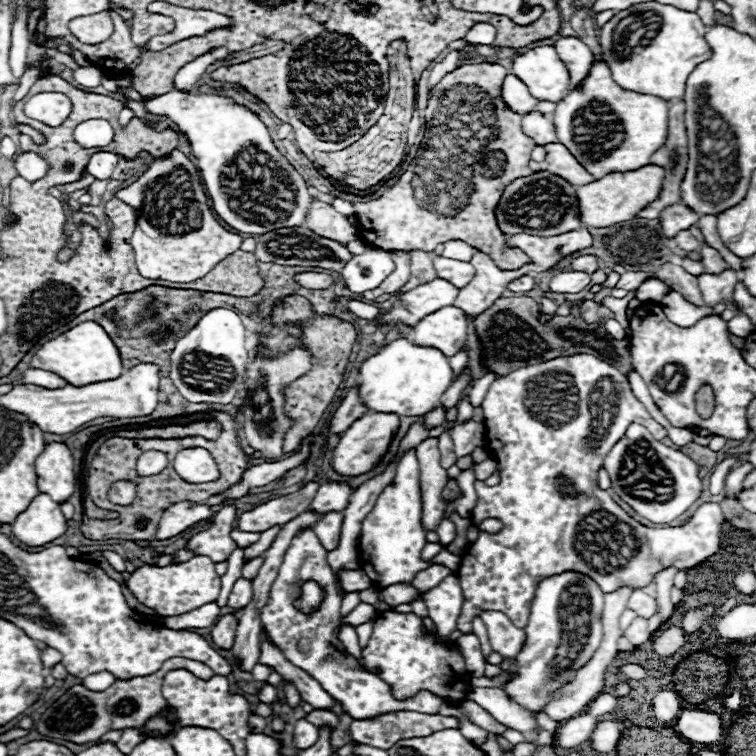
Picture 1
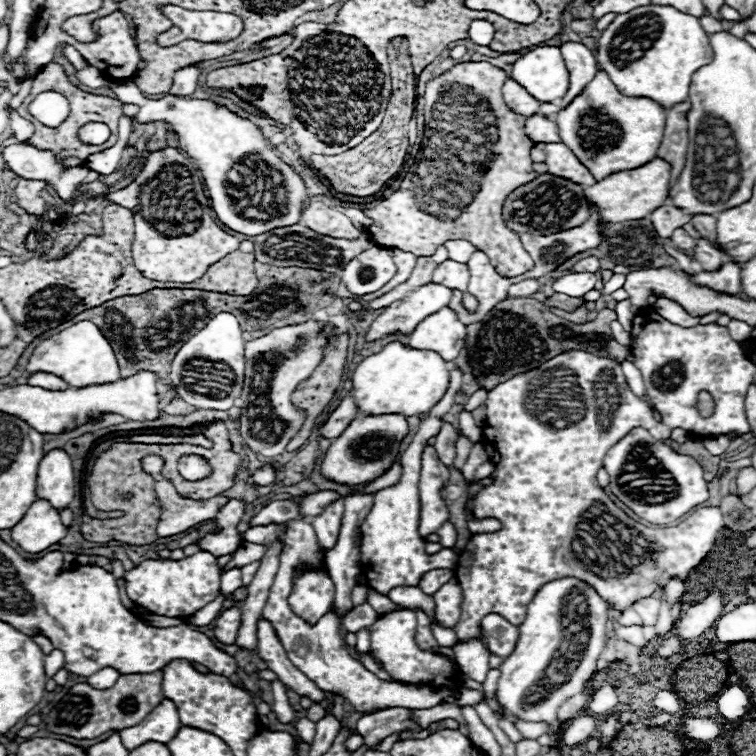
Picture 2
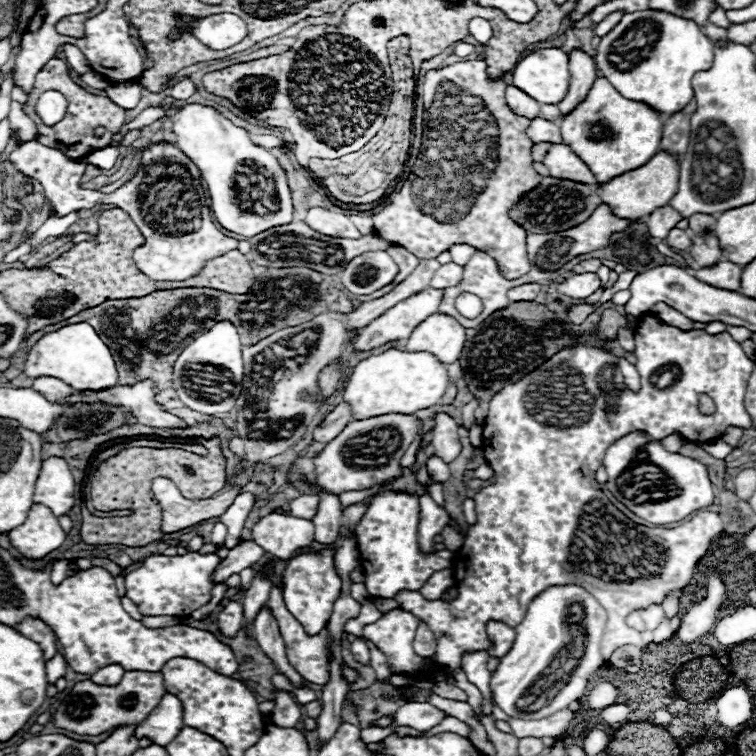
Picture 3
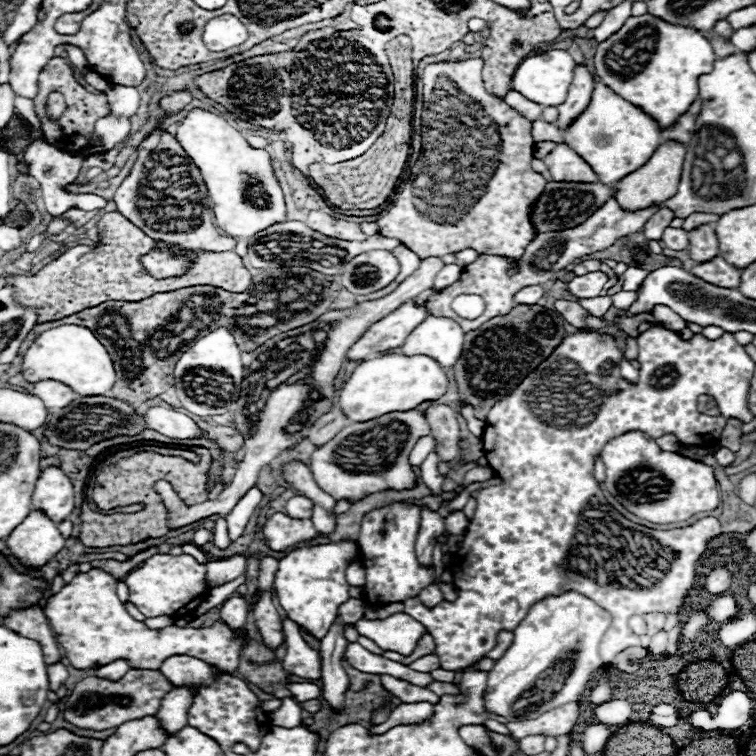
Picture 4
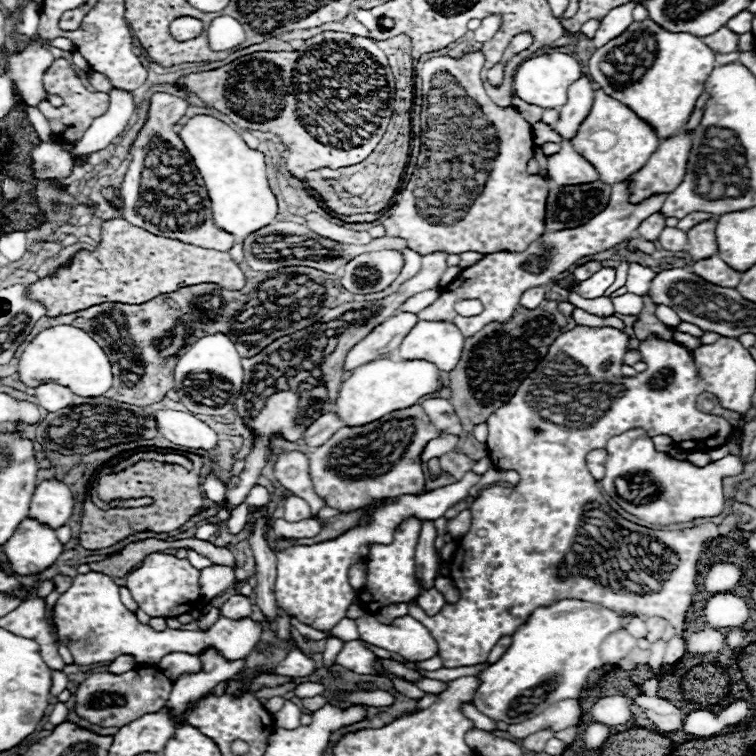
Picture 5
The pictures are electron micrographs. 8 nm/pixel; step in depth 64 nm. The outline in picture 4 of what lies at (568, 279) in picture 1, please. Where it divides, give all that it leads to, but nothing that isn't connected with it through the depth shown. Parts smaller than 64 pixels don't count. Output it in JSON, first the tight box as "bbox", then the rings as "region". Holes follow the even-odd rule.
{"bbox":[566,272,608,298],"region":[[[588,272],[584,276],[574,276],[566,284],[566,288],[576,298],[596,298],[596,296],[600,296],[600,292],[602,292],[606,282],[608,282],[606,274],[602,274],[602,272]]]}

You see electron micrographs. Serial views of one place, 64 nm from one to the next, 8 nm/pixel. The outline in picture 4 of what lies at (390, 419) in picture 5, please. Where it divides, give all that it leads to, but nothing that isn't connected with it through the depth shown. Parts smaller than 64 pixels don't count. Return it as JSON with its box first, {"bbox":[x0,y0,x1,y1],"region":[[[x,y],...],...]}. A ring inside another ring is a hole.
{"bbox":[310,410,430,500],"region":[[[418,410],[386,414],[370,422],[352,422],[344,426],[328,444],[312,452],[310,470],[314,482],[334,500],[362,500],[372,492],[386,488],[412,488],[416,476],[408,464],[408,454],[420,436],[430,436],[430,426]]]}

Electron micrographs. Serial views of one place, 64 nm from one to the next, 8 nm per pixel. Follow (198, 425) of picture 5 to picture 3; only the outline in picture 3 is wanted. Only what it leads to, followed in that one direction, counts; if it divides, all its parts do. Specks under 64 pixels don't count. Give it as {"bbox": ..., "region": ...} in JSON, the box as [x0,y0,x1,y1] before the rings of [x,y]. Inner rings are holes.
{"bbox":[80,380,176,428],"region":[[[142,380],[136,384],[126,386],[114,386],[98,392],[80,392],[88,402],[100,400],[108,402],[112,406],[122,406],[136,422],[146,426],[158,426],[158,428],[174,428],[176,418],[168,412],[164,412],[156,400],[154,400],[154,384],[150,380]]]}

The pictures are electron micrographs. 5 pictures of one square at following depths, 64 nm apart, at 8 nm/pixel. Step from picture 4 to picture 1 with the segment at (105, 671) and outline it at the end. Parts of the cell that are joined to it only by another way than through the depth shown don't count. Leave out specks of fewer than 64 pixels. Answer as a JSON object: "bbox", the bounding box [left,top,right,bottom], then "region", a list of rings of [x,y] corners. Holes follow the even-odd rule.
{"bbox":[82,672,116,690],"region":[[[98,672],[98,674],[92,674],[92,676],[86,676],[82,680],[82,684],[90,690],[106,690],[116,678],[110,674],[110,672]]]}

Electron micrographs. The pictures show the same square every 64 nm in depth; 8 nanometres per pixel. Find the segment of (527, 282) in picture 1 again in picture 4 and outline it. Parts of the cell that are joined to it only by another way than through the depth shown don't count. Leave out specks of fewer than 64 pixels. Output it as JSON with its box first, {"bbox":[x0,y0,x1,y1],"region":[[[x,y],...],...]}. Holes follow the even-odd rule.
{"bbox":[514,286,544,304],"region":[[[526,286],[522,290],[518,290],[518,294],[514,294],[514,302],[516,304],[538,304],[538,300],[544,296],[544,288],[542,286]]]}

